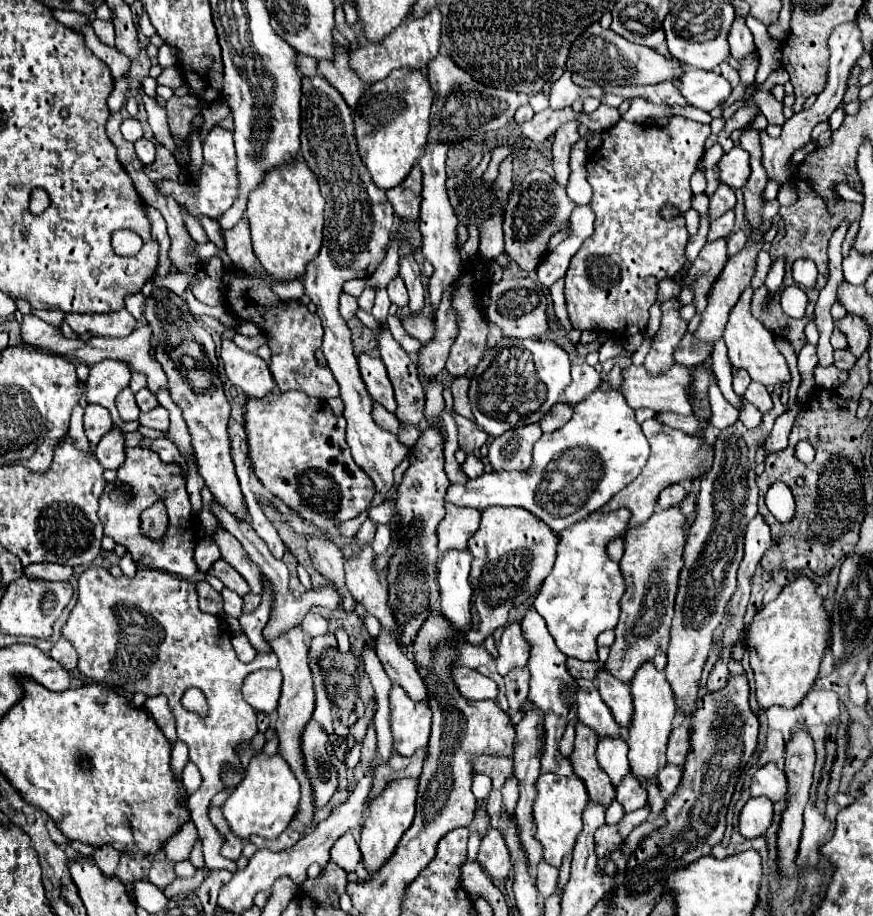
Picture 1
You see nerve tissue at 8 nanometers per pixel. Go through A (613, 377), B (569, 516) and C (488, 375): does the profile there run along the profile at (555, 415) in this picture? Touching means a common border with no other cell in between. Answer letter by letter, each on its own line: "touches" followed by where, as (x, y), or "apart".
A: apart
B: touches (561, 427)
C: touches (549, 410)

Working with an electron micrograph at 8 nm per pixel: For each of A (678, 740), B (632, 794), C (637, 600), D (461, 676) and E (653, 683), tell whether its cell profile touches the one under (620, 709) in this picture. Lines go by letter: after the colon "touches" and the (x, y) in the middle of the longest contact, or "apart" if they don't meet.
A: apart
B: apart
C: touches (615, 676)
D: apart
E: touches (632, 705)

